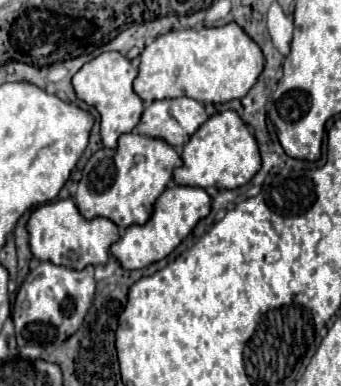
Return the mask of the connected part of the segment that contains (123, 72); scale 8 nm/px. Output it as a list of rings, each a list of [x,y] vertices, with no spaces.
[[[103,52],[73,76],[77,98],[85,100],[89,106],[95,106],[101,114],[101,140],[105,148],[115,148],[119,136],[133,132],[133,128],[139,124],[139,114],[143,114],[143,100],[133,90],[137,72],[139,70],[123,54]]]

